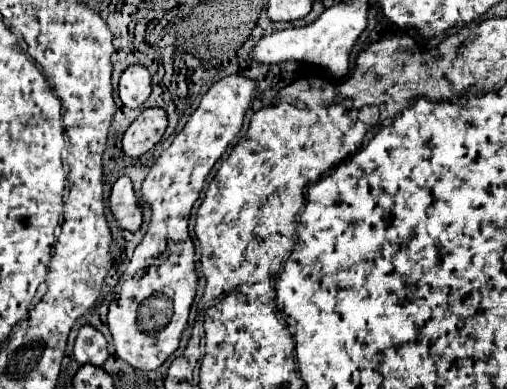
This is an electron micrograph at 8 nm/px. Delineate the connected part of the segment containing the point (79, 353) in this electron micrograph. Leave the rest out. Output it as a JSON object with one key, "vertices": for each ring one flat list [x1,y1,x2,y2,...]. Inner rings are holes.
{"vertices":[[83,325,79,329,79,335,75,339,73,355,79,365,91,363,91,365,103,365,109,357,107,353,107,341,101,331,97,331,91,325]]}

